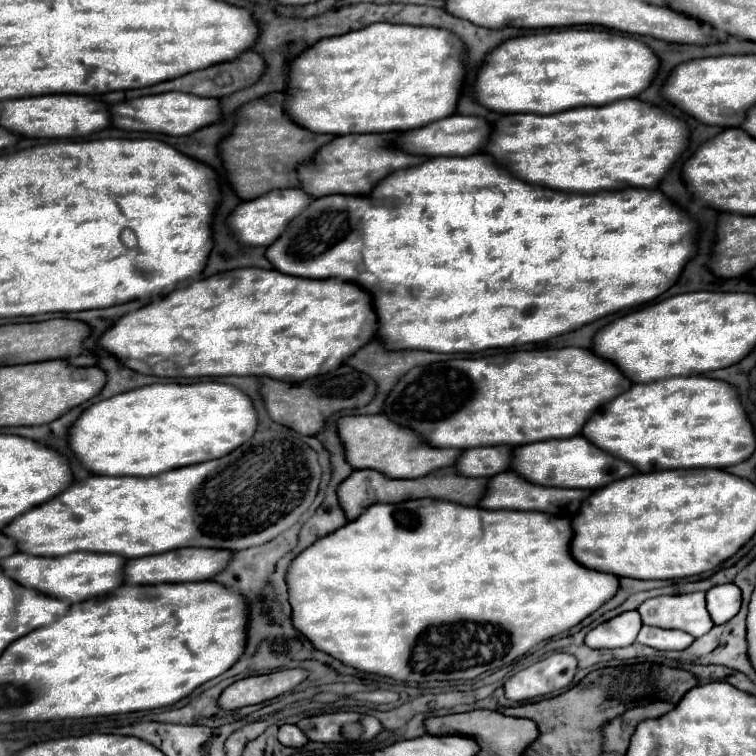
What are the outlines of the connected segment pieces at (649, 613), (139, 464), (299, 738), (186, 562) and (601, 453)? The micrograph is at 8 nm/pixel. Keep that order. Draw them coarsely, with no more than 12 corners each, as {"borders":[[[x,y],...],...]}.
{"borders":[[[704,593],[662,595],[638,607],[644,625],[702,637],[714,627]],[[220,381],[90,405],[70,449],[96,475],[228,455],[258,429]],[[280,725],[278,741],[304,747],[306,735],[296,725]],[[182,547],[130,559],[132,585],[206,581],[234,551]],[[584,435],[514,449],[512,471],[570,489],[638,473]]]}

